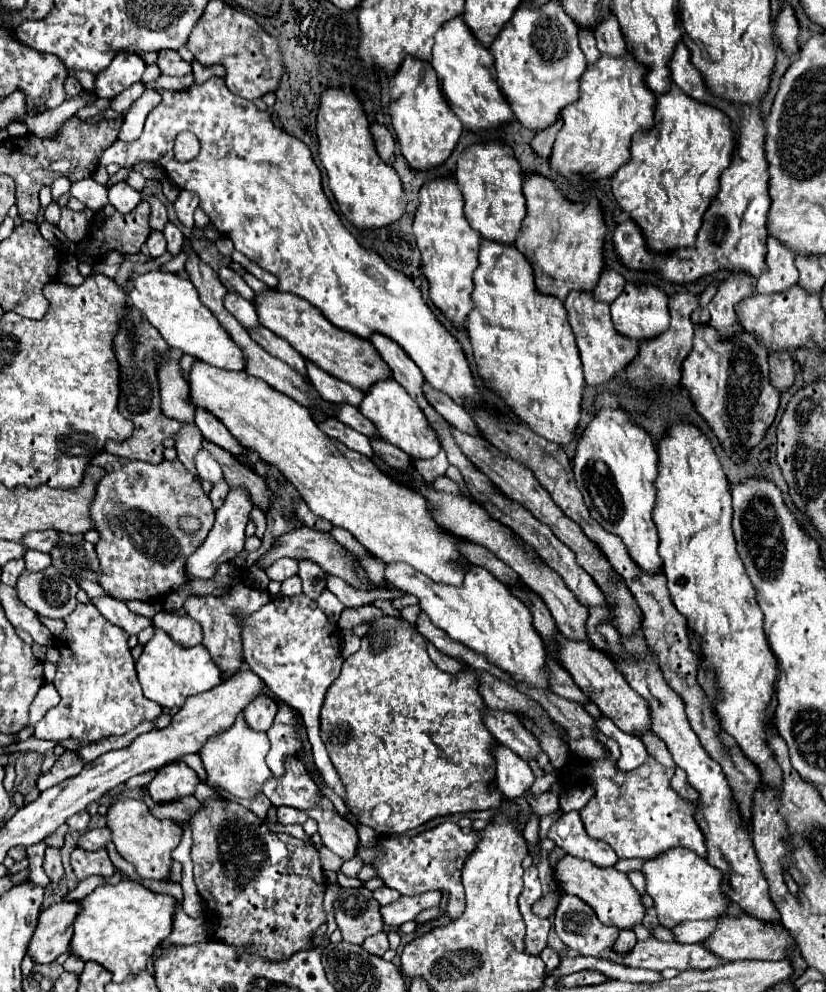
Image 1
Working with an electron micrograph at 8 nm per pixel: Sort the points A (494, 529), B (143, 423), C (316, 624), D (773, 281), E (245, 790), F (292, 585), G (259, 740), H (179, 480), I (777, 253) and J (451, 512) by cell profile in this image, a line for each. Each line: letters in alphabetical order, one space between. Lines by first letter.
A J
B
C
D I
E G
F
H

